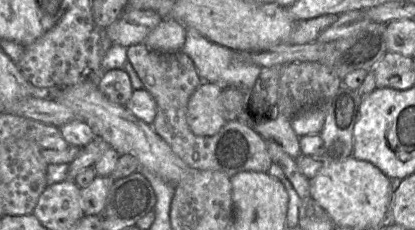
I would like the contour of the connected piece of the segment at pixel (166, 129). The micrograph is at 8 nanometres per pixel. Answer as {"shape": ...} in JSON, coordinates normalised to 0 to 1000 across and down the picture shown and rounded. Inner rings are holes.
{"shape":[[[323,191],[306,209],[306,252],[347,383],[376,443],[378,483],[366,557],[453,726],[530,743],[554,770],[595,743],[646,748],[658,704],[643,652],[641,609],[578,526],[547,526],[513,591],[475,591],[458,565],[451,535],[453,443],[487,361],[458,248],[436,217],[393,230],[359,213],[347,191]]]}

